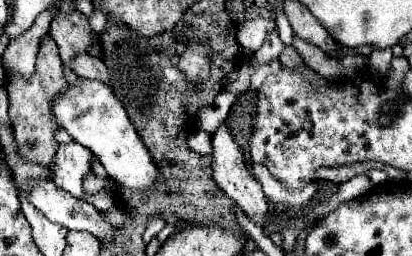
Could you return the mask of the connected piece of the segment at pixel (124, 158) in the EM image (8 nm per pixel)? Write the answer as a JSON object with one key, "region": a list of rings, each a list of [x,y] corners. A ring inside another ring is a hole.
{"region":[[[77,78],[75,82],[67,84],[65,92],[53,98],[51,114],[59,128],[67,130],[67,134],[75,142],[83,144],[95,154],[95,158],[103,164],[103,168],[115,182],[131,190],[151,190],[155,180],[161,178],[151,160],[149,150],[137,136],[133,124],[129,122],[125,108],[115,98],[111,88],[101,80]]]}

